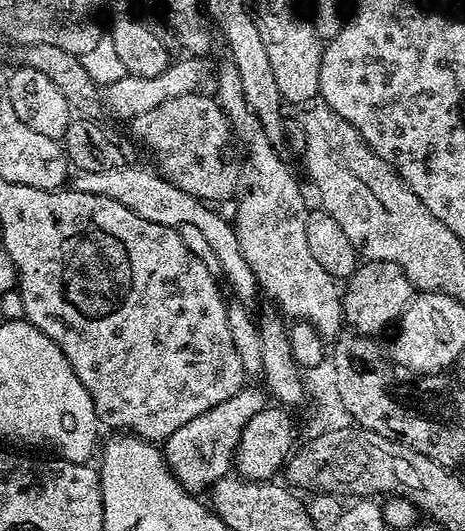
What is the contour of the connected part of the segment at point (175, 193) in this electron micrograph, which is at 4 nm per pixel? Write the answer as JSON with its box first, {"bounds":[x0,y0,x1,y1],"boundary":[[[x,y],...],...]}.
{"bounds":[72,165,258,306],"boundary":[[[123,165],[110,171],[100,172],[82,172],[78,171],[72,179],[73,188],[80,191],[86,191],[88,194],[106,195],[107,198],[114,199],[115,202],[122,203],[130,211],[134,211],[136,215],[142,216],[142,219],[147,219],[152,223],[160,223],[162,226],[170,226],[176,228],[182,223],[193,224],[198,228],[198,231],[205,236],[210,253],[213,253],[215,259],[218,261],[222,271],[234,291],[233,296],[243,302],[245,306],[251,306],[255,297],[258,297],[258,286],[254,279],[253,272],[250,271],[249,264],[246,263],[245,257],[241,253],[241,248],[238,244],[238,237],[233,227],[233,224],[228,222],[216,212],[212,211],[211,206],[205,202],[198,200],[196,197],[189,195],[181,188],[174,187],[172,183],[160,176],[153,170],[140,169],[138,167],[130,167],[130,165]]]}

